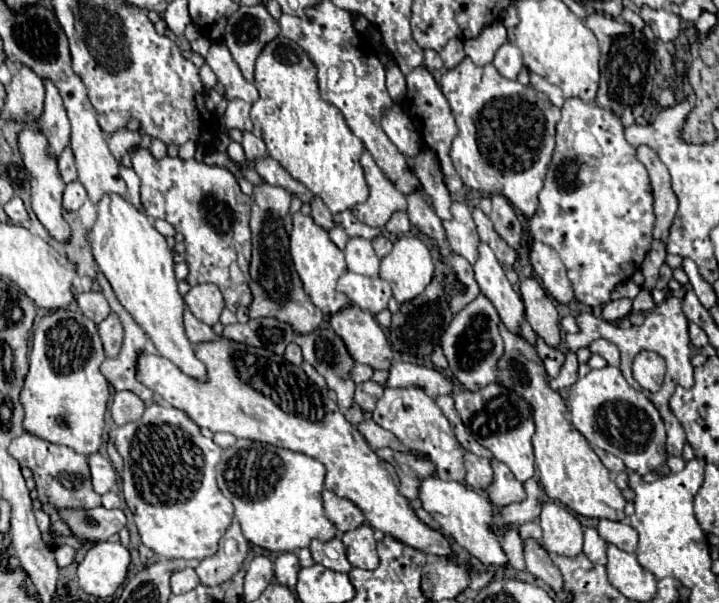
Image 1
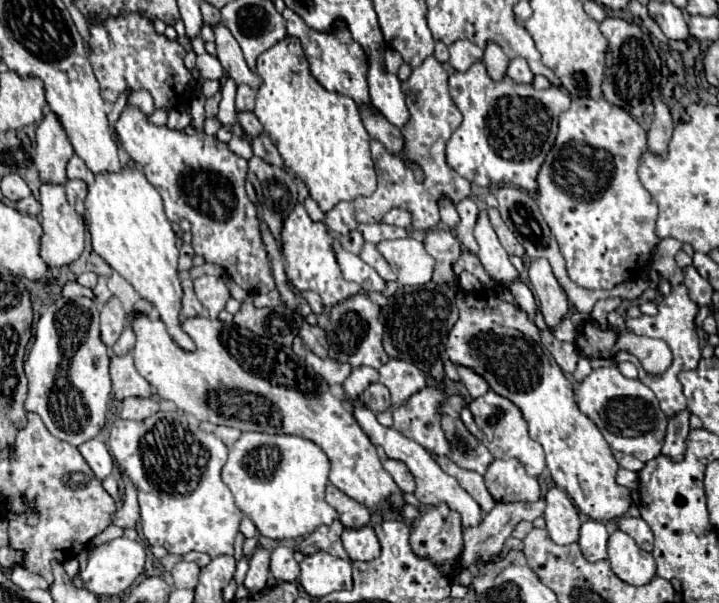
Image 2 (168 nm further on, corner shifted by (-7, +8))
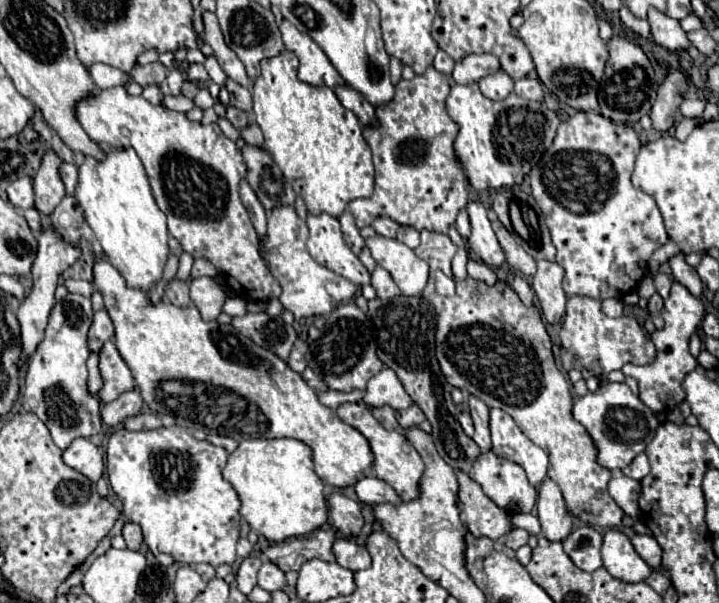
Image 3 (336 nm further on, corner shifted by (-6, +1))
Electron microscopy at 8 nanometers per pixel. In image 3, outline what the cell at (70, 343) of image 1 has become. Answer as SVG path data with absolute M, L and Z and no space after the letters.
M68 293L54 305L46 337L28 363L22 407L24 411L38 415L48 425L52 439L60 449L66 449L76 437L94 437L102 431L100 401L86 389L86 359L90 355L86 335L92 325L92 315L88 297Z

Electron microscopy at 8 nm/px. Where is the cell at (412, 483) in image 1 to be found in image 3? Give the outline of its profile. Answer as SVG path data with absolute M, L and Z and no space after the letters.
M376 477L360 479L354 485L354 489L356 489L356 495L358 495L358 499L362 503L370 503L370 505L372 503L374 505L378 505L378 503L394 503L394 505L398 505L400 503L400 497L394 493L394 489L390 485L386 485L384 481L376 479Z

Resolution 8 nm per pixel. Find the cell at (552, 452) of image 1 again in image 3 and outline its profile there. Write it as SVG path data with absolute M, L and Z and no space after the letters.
M420 231L420 245L414 249L414 253L428 261L430 265L430 279L426 289L422 291L422 299L430 301L434 315L436 315L436 357L440 363L440 369L446 377L446 381L456 389L466 389L470 395L484 401L488 407L498 407L504 413L508 413L516 425L522 429L522 433L532 439L536 445L548 451L550 455L550 467L548 477L558 483L562 489L566 507L572 515L582 519L584 523L598 527L598 529L610 529L622 525L624 511L618 507L618 503L608 495L608 481L610 471L596 461L596 447L586 429L574 421L572 417L572 395L570 395L570 383L560 373L560 369L554 363L552 355L552 341L550 335L542 323L542 315L538 307L526 307L514 289L506 281L496 281L492 287L486 283L478 283L470 277L470 283L458 281L456 283L456 295L454 297L442 297L434 291L434 273L442 269L446 275L452 275L452 257L456 255L456 245L450 241L444 233L434 231Z

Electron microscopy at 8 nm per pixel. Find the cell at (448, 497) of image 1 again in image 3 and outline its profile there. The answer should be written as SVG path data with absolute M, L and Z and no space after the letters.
M342 403L336 409L336 415L348 423L354 425L354 429L358 429L370 443L370 449L374 453L374 473L378 479L386 481L398 495L402 501L412 501L418 497L418 483L424 471L424 463L418 455L418 451L414 449L414 445L410 445L410 441L406 441L406 435L398 433L398 431L386 431L372 415L372 411L362 405L362 403Z

